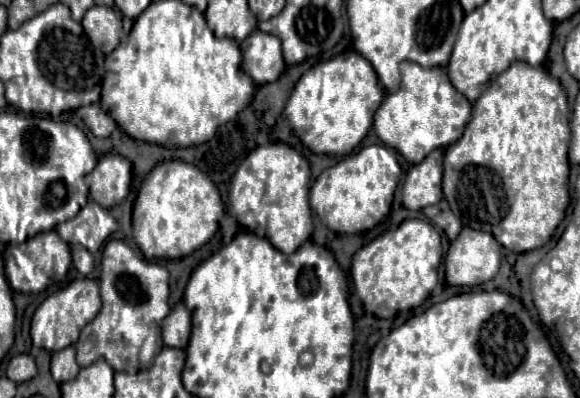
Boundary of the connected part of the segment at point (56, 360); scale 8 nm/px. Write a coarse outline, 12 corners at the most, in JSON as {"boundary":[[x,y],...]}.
{"boundary":[[75,348],[51,354],[55,382],[69,382],[79,374]]}

